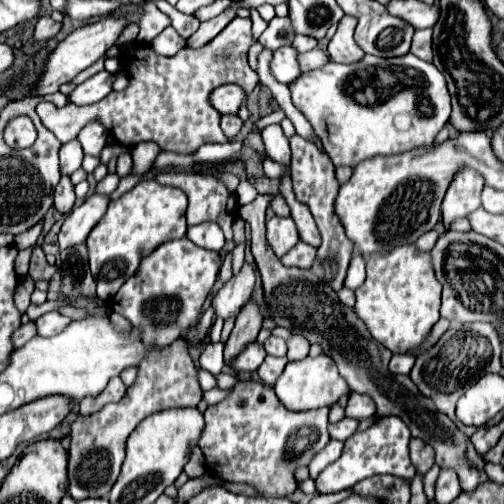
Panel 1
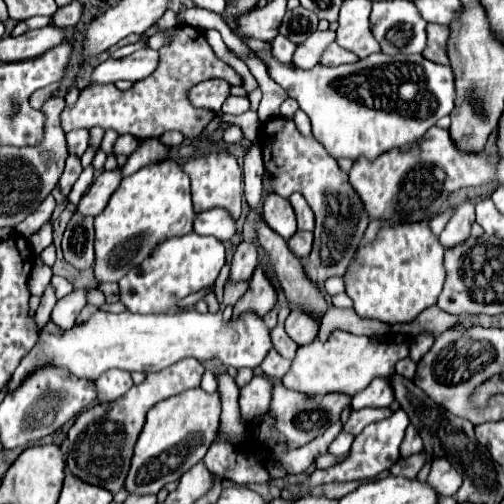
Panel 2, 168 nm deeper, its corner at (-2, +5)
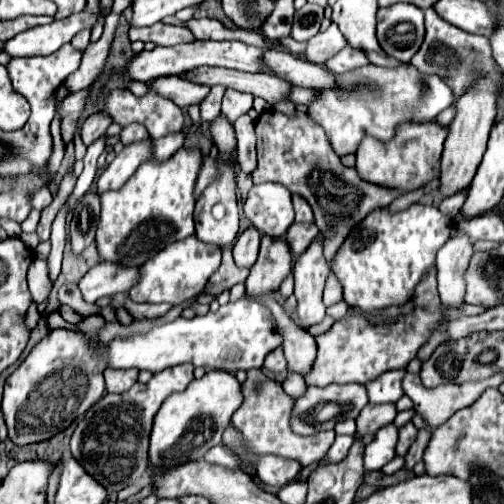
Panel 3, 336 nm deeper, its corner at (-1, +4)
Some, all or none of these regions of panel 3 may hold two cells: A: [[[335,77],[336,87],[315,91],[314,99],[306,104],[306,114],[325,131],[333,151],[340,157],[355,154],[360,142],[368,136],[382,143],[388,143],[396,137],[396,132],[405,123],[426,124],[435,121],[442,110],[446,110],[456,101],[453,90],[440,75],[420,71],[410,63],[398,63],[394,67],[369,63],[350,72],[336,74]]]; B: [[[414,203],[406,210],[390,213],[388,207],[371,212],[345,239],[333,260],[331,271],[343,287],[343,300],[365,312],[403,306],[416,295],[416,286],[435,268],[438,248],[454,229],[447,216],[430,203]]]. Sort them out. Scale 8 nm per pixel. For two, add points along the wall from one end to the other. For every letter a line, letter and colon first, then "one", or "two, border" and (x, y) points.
A: one
B: one

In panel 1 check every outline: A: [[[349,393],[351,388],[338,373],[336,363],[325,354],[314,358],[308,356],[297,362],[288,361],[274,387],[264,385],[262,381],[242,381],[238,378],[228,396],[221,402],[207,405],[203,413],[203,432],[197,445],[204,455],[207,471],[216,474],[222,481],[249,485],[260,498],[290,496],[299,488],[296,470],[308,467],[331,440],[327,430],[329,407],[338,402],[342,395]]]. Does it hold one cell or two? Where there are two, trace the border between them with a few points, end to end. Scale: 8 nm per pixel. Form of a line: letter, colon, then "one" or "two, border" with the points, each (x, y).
A: two, border (274, 387), (275, 396), (291, 411), (328, 407)

